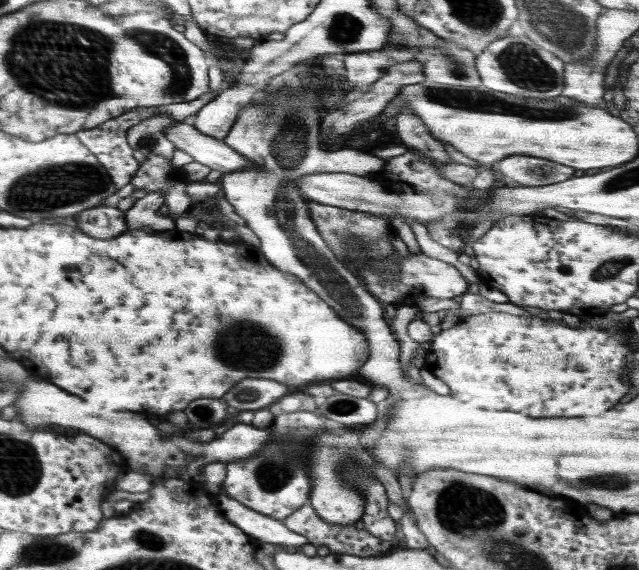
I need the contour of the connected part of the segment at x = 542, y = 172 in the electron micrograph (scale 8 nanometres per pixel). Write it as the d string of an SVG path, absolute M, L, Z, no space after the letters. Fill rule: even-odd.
M507 156L496 165L501 178L511 184L523 186L547 186L573 178L575 170L559 166L551 160L541 160L537 156Z

